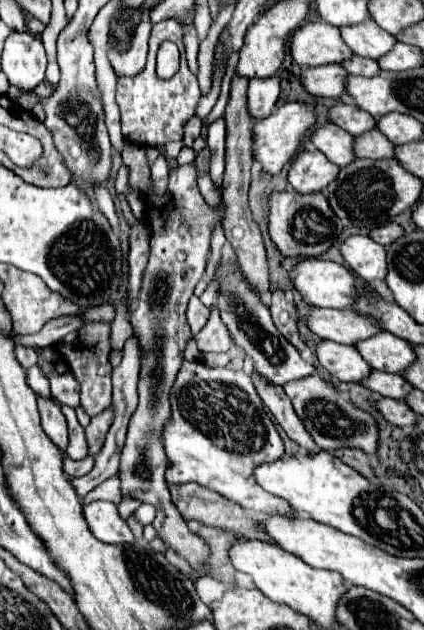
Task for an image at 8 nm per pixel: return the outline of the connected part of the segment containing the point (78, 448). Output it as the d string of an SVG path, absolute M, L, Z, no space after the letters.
M61 405L61 411L63 411L68 424L69 447L67 447L67 455L71 459L83 459L83 457L87 457L89 455L89 445L87 445L83 427L77 421L75 409L67 407L67 405Z

